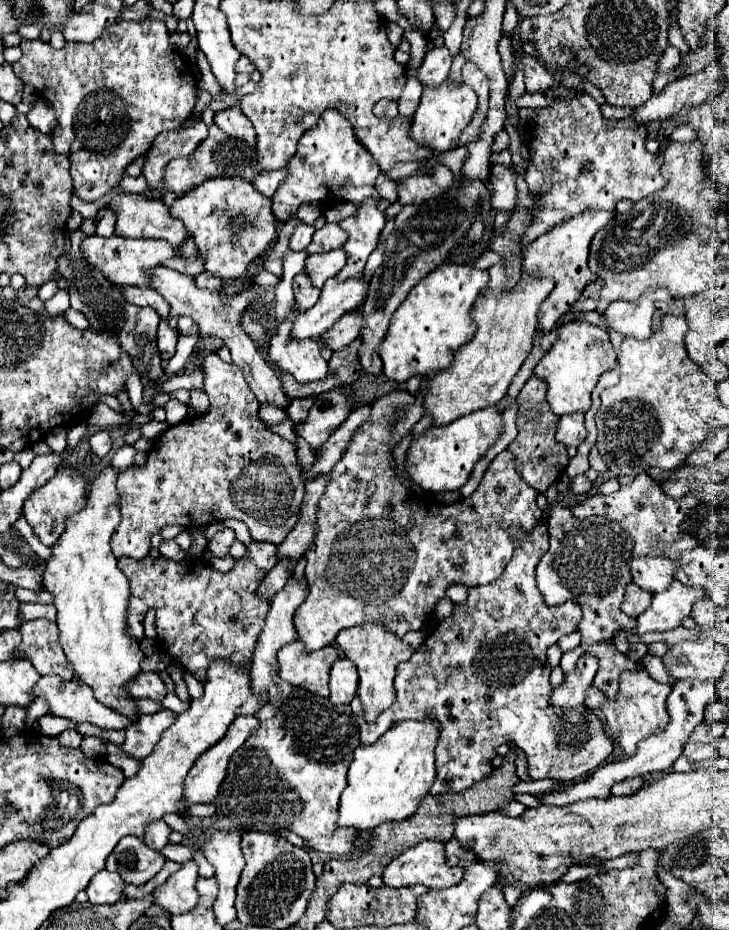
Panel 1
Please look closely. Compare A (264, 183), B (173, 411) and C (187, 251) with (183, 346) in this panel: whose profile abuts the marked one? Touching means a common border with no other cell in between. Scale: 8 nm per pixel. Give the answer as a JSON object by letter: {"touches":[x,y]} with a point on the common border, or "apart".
{"A":"apart","B":"apart","C":"apart"}

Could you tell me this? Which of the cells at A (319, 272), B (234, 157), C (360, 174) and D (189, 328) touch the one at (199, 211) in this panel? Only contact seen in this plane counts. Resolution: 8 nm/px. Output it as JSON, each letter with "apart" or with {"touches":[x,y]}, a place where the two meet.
{"A":"apart","B":{"touches":[214,178]},"C":{"touches":[274,212]},"D":"apart"}

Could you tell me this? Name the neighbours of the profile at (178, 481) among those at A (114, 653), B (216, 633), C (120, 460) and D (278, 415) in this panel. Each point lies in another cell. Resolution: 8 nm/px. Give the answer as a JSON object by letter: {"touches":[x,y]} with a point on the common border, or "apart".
{"A":{"touches":[120,518]},"B":{"touches":[132,559]},"C":{"touches":[126,468]},"D":{"touches":[260,417]}}

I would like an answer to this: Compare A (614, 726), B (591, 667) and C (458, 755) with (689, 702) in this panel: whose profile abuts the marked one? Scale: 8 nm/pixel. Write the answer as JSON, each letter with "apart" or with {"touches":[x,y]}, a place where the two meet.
{"A":{"touches":[657,731]},"B":"apart","C":{"touches":[588,774]}}

